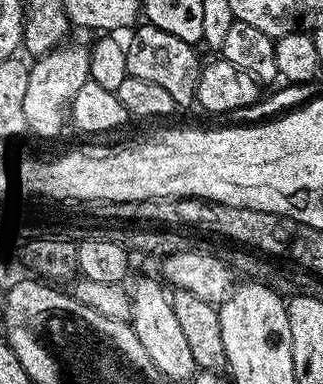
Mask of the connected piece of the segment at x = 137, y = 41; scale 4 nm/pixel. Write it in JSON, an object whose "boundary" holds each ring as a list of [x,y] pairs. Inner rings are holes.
{"boundary":[[[146,22],[140,23],[130,33],[131,41],[126,41],[127,50],[127,75],[141,78],[144,82],[153,82],[161,86],[173,98],[176,106],[196,103],[197,82],[201,71],[201,59],[195,51],[196,45],[181,42],[173,34],[161,30],[157,26]]]}

